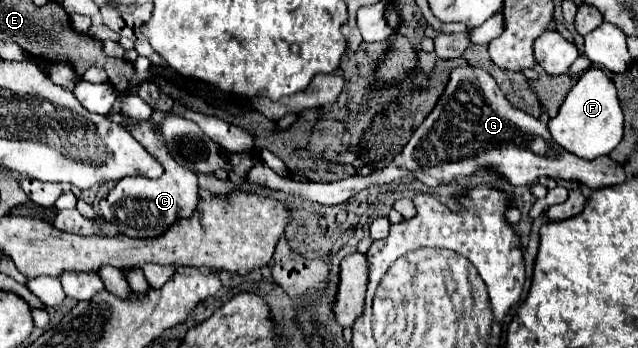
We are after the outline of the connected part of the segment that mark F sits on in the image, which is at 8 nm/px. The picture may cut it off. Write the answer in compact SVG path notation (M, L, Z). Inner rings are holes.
M590 67L580 75L578 83L568 93L558 115L550 119L548 127L556 143L582 159L592 161L596 157L608 155L622 139L622 109L618 105L614 83L600 69Z

